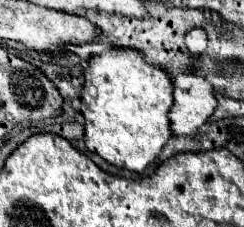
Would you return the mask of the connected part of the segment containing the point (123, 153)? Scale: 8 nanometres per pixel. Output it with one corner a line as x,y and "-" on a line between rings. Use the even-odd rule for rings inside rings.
134,49
92,55
84,71
80,113
86,119
86,147
118,169
144,173
162,153
172,137
168,113
174,103
172,77
150,63

